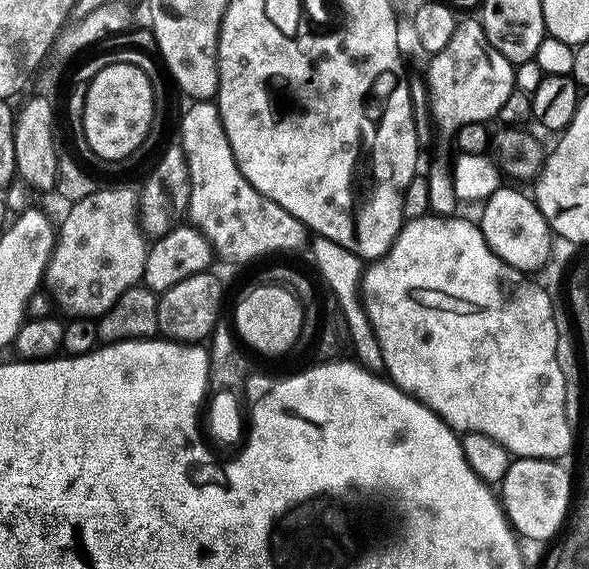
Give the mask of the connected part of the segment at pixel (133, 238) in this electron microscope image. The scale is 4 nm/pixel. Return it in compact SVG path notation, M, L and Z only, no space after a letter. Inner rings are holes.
M102 188L86 198L71 203L69 211L61 219L56 234L54 254L48 269L48 280L58 292L63 292L70 301L66 308L71 317L101 318L103 314L124 294L124 290L135 287L144 274L146 259L150 253L147 233L140 219L140 196L130 188Z

